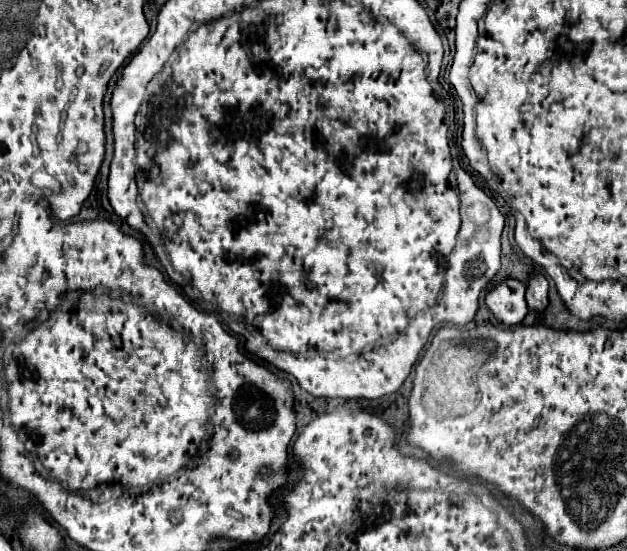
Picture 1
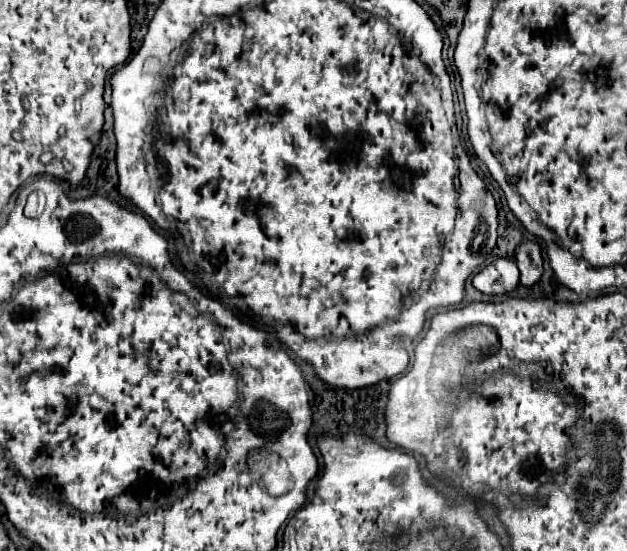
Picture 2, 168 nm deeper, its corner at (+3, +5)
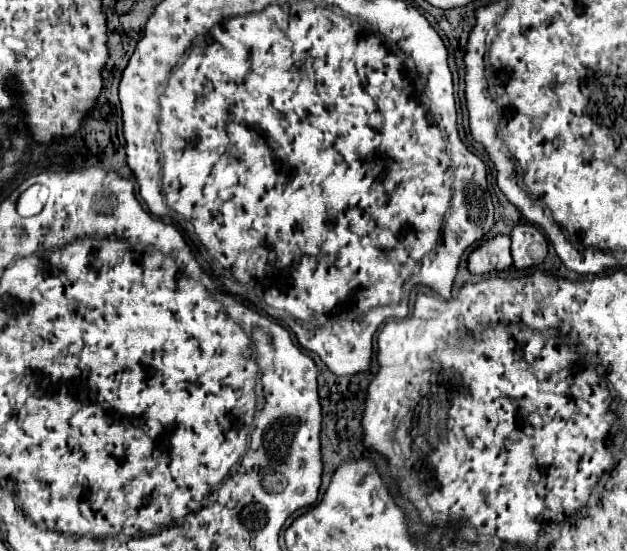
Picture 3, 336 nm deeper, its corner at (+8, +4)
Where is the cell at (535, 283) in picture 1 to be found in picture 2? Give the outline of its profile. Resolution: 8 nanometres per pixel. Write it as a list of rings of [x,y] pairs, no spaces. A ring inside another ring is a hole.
[[[523,240],[515,250],[515,262],[521,272],[521,284],[533,286],[543,274],[543,254],[539,242]]]

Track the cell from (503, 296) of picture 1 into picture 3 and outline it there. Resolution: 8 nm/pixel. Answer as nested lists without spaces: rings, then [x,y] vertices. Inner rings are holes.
[[[494,237],[474,249],[468,257],[468,269],[472,275],[486,275],[492,271],[508,271],[512,267],[510,255],[510,239],[508,237]]]

